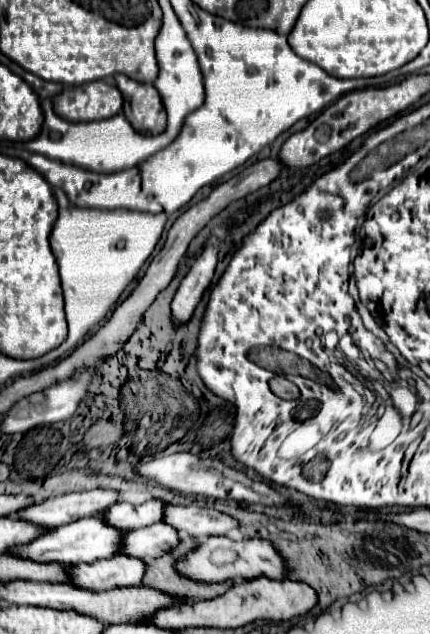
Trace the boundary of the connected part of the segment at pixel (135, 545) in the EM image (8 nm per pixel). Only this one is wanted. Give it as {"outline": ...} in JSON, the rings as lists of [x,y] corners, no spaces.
{"outline":[[[158,522],[154,526],[124,534],[124,546],[120,552],[148,560],[148,558],[160,558],[168,554],[178,544],[180,544],[178,530],[174,530],[166,522]]]}

